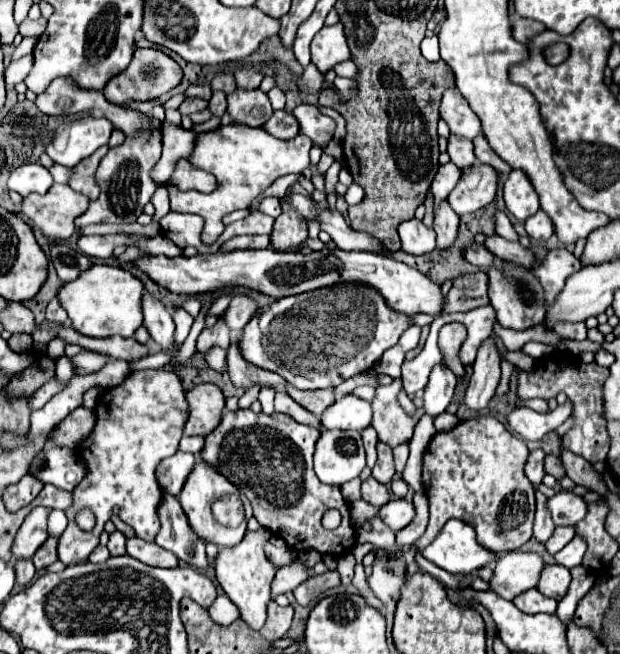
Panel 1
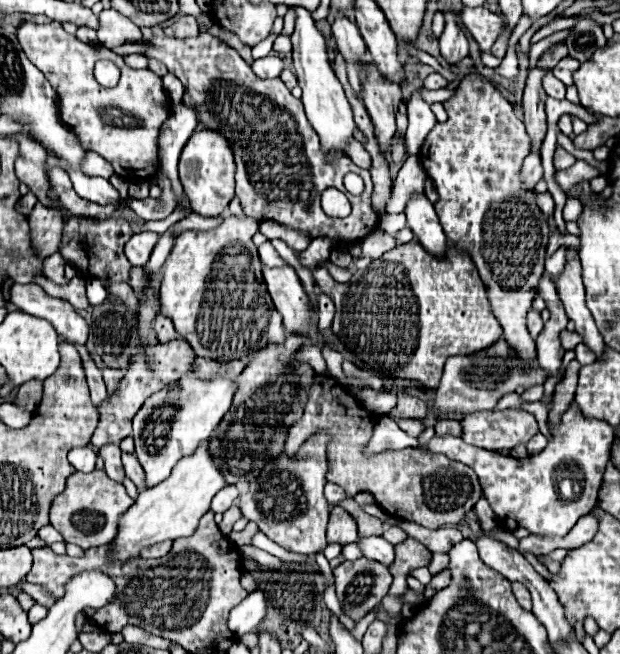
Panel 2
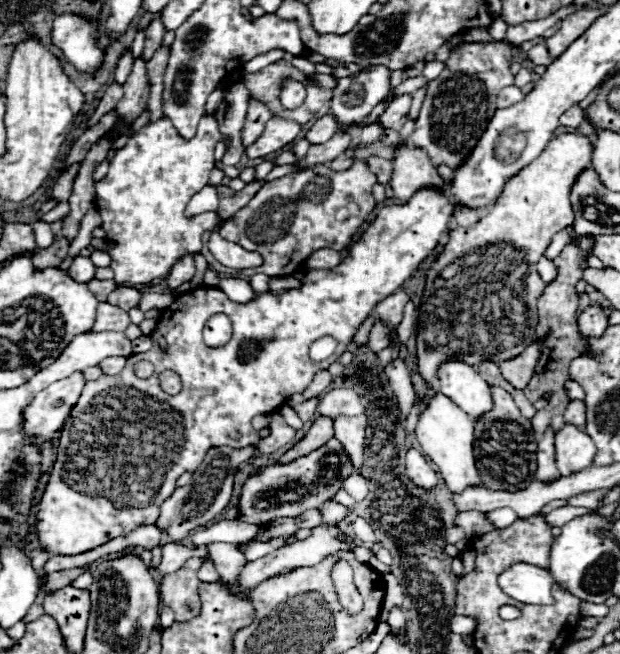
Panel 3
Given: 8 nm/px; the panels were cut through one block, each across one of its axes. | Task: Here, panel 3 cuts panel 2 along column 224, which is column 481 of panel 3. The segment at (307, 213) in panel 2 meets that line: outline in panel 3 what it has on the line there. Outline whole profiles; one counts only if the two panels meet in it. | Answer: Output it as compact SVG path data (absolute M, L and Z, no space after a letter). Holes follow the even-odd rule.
M504 42L466 44L452 50L444 72L428 86L410 144L422 148L434 166L446 164L458 168L472 154L490 118L496 112L496 98L502 88L514 84L510 66L514 62L512 46Z

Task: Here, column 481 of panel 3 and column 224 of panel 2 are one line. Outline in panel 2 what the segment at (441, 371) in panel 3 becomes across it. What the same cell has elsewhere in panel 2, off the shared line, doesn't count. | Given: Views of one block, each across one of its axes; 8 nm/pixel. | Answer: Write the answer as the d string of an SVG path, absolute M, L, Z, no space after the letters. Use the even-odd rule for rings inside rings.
M182 376L146 398L144 406L134 416L132 438L136 442L136 456L146 472L148 486L156 486L168 478L174 464L194 452L196 446L216 430L232 406L234 392L236 382L232 378L218 376L212 380L200 380L194 376Z

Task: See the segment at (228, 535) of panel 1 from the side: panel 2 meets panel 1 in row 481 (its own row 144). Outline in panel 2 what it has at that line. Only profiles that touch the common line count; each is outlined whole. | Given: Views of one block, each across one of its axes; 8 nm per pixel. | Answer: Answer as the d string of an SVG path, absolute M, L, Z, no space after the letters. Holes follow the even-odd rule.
M198 128L190 142L184 146L182 156L180 156L180 182L184 186L184 194L188 196L192 212L206 216L206 218L216 218L222 214L222 210L230 204L234 198L234 156L232 150L222 134L214 134L212 130Z

